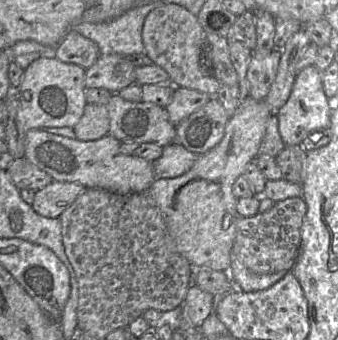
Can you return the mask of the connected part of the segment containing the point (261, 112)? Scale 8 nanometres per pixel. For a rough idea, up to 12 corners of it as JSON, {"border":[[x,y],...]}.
{"border":[[242,100],[218,145],[149,188],[175,250],[230,270],[232,187],[258,157],[271,114]]}

